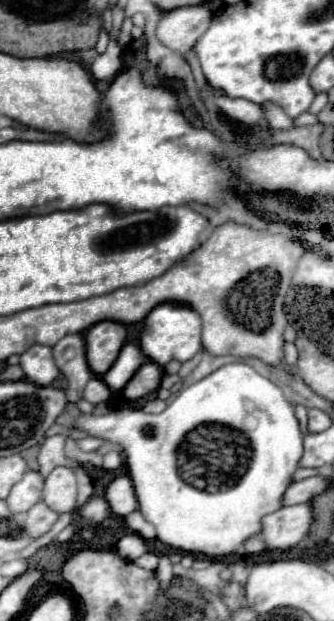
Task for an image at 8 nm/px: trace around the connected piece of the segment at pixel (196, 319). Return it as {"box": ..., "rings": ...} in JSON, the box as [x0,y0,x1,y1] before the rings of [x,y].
{"box":[140,302,202,366],"rings":[[[172,302],[158,304],[144,320],[144,332],[140,336],[142,354],[152,362],[156,362],[158,366],[164,366],[170,360],[186,362],[202,348],[200,330],[202,330],[202,320],[198,312],[194,312],[192,308],[182,304],[172,304]]]}

